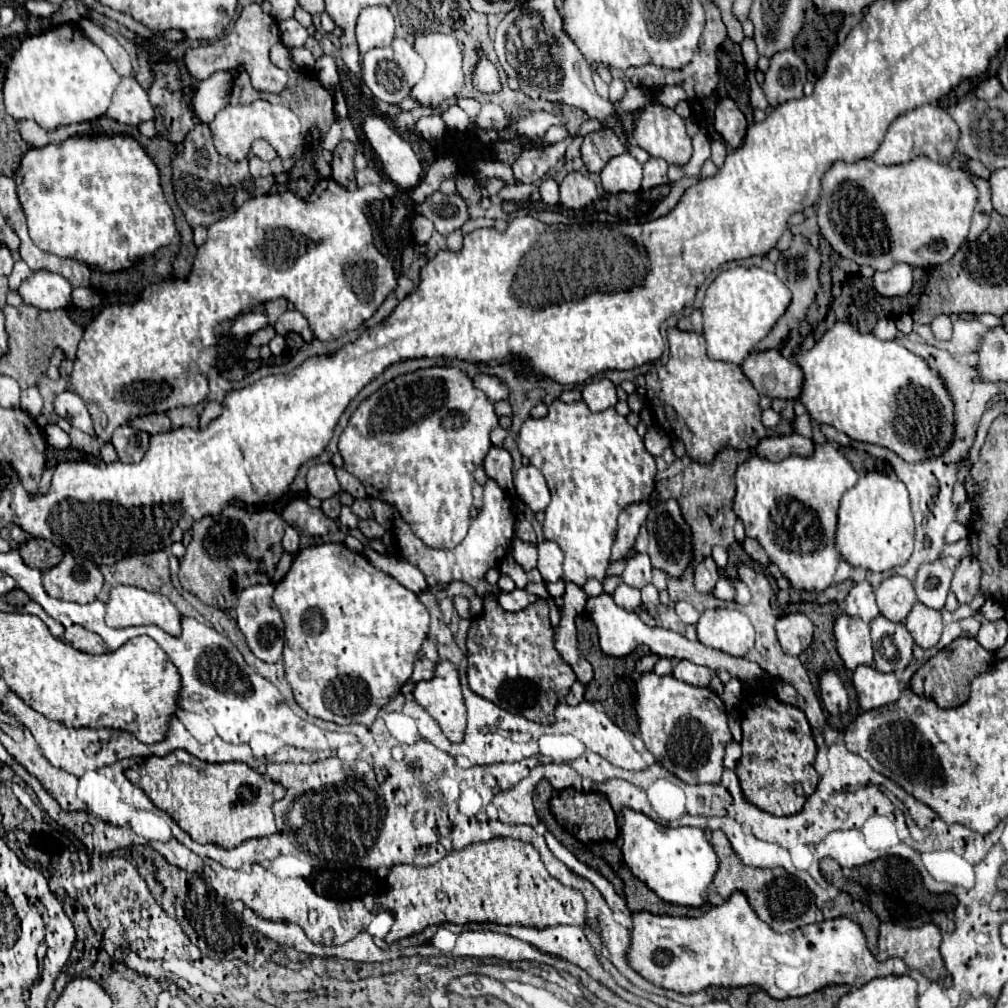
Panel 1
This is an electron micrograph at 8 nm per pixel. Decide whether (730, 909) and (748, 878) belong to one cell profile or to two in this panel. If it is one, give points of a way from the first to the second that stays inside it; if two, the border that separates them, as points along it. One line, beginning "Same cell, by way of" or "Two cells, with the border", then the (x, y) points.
Two cells, with the border (725, 900), (729, 899), (732, 893), (742, 891), (748, 897), (748, 901), (752, 909), (758, 914), (758, 917), (772, 927), (774, 931), (780, 933)

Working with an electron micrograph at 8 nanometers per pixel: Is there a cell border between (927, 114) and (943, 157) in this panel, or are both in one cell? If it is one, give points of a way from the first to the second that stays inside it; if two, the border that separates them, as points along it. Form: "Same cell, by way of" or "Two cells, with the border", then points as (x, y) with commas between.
Same cell, by way of (933, 135)

